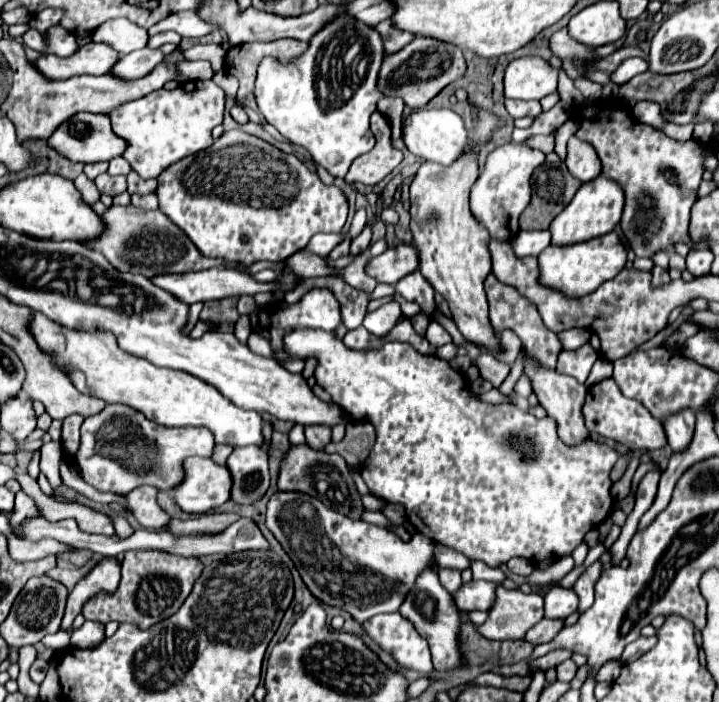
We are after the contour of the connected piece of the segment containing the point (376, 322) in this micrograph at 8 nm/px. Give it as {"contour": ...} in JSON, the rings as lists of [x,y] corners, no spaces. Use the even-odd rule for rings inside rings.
{"contour":[[[391,301],[391,303],[385,303],[381,305],[379,309],[367,313],[365,317],[365,327],[371,329],[373,335],[385,335],[393,329],[393,325],[399,321],[401,317],[401,307],[397,301]]]}

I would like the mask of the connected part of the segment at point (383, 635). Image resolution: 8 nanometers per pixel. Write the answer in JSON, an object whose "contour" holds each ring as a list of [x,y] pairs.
{"contour":[[[399,611],[375,615],[373,619],[363,623],[363,631],[395,659],[397,667],[413,669],[427,677],[433,677],[435,667],[431,663],[427,641]]]}

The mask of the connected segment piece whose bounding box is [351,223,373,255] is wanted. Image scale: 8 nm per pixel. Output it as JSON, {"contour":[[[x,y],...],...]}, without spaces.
{"contour":[[[367,223],[365,229],[353,239],[353,243],[351,243],[351,253],[353,253],[353,255],[365,251],[365,249],[371,245],[371,235],[373,235],[373,229],[371,229],[371,227],[373,227],[373,225]]]}

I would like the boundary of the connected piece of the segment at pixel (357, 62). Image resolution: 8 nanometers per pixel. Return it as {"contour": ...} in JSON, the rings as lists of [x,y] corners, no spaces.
{"contour":[[[341,15],[325,29],[321,29],[309,41],[309,49],[289,65],[281,65],[271,57],[261,61],[255,83],[255,99],[259,111],[281,135],[297,145],[303,145],[313,155],[313,159],[325,167],[327,173],[343,179],[347,175],[347,167],[351,167],[359,155],[371,151],[375,145],[375,137],[369,129],[369,117],[381,97],[375,83],[383,55],[383,41],[373,27]]]}

